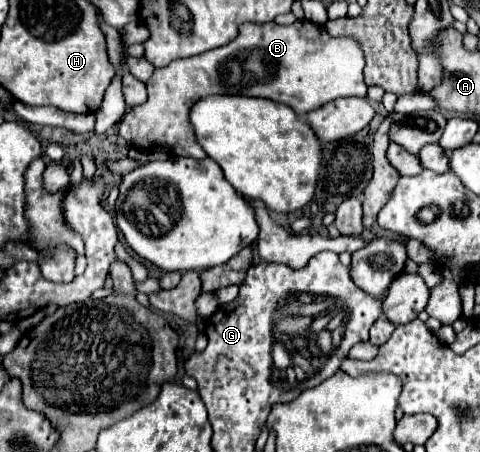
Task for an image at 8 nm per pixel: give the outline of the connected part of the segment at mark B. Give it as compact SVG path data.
M297 20L289 26L279 26L275 22L247 22L241 26L239 36L233 42L199 56L173 60L165 68L157 68L147 80L147 102L131 108L121 118L119 134L141 150L163 146L173 156L191 156L201 160L207 158L207 154L197 144L193 124L189 122L189 110L201 98L211 94L261 96L287 104L301 116L335 98L367 96L363 66L363 50L355 38L333 38L323 26L309 20Z

